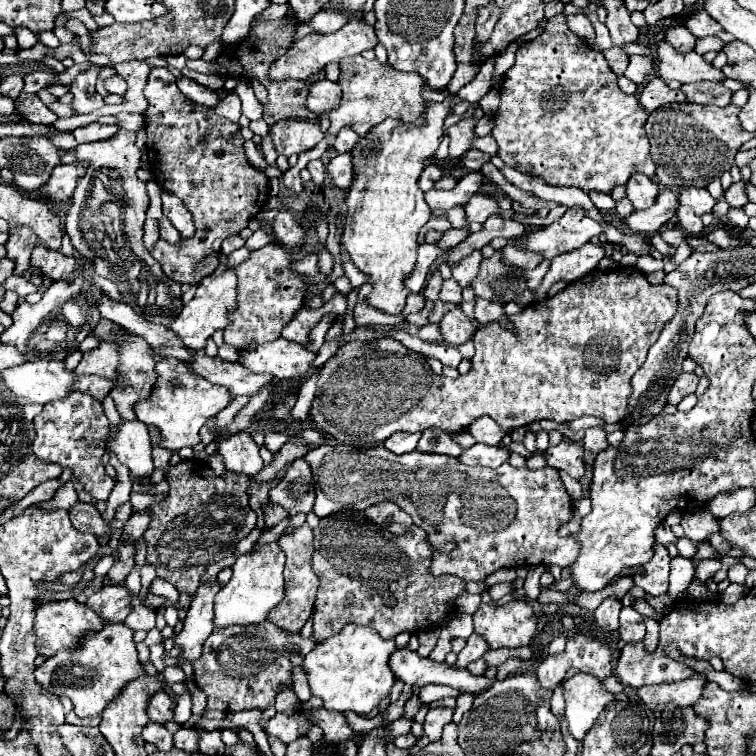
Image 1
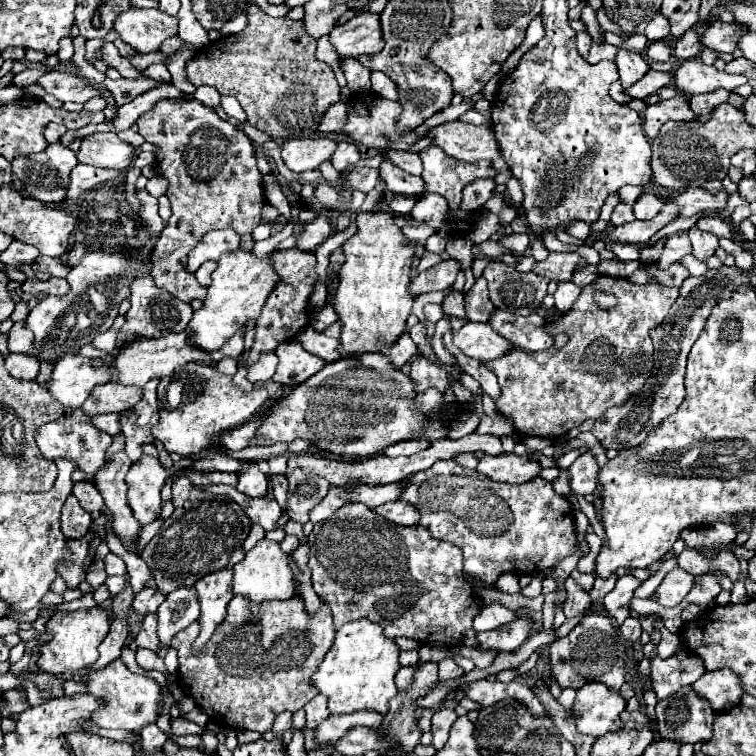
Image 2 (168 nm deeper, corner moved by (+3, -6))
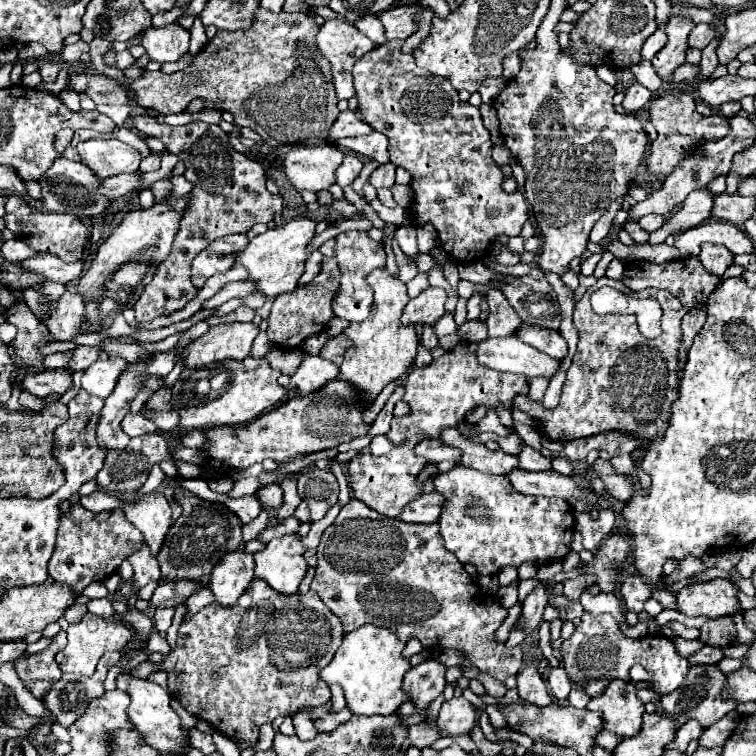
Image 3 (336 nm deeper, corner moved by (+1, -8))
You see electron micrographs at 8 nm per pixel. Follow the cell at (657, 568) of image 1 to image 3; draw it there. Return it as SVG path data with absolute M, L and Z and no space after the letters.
M711 580L685 586L677 594L679 610L687 616L707 616L711 620L741 612L739 588L731 580Z

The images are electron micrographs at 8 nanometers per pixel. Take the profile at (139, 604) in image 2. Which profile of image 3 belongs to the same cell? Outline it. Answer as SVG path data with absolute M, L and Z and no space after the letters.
M175 580L175 582L163 582L161 586L157 586L157 590L153 592L151 604L155 608L175 608L177 604L185 602L191 594L195 594L197 590L205 588L207 580Z

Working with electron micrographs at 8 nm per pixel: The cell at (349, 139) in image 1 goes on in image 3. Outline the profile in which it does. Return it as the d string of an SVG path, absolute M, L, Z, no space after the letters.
M347 154L345 160L343 160L343 164L337 168L337 184L343 186L343 188L349 186L359 176L361 168L363 168L363 162L357 156Z

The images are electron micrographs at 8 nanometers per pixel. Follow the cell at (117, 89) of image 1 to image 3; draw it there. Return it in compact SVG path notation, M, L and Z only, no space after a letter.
M259 8L253 28L247 32L217 30L215 38L207 42L203 52L185 70L175 74L145 72L139 80L127 80L119 68L103 62L103 56L113 50L111 42L99 42L99 48L93 48L89 54L93 68L123 80L143 108L169 116L183 112L191 100L201 98L205 108L231 112L237 126L251 128L269 146L319 146L327 142L329 128L337 120L339 110L331 66L315 44L317 32L317 22L307 14L273 14Z

